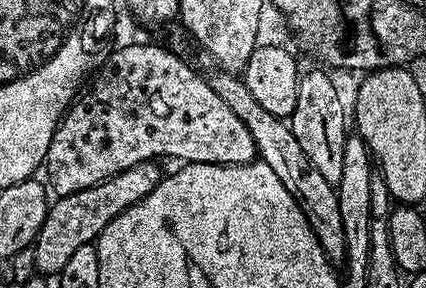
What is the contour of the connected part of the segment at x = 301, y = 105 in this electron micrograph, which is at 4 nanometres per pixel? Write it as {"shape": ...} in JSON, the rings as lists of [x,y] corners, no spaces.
{"shape":[[[328,70],[309,71],[297,80],[297,96],[295,109],[291,116],[291,126],[295,133],[295,141],[303,148],[303,153],[311,157],[311,165],[323,173],[327,182],[336,184],[343,173],[343,145],[347,128],[347,107],[341,104],[341,95],[333,84],[333,79]]]}

